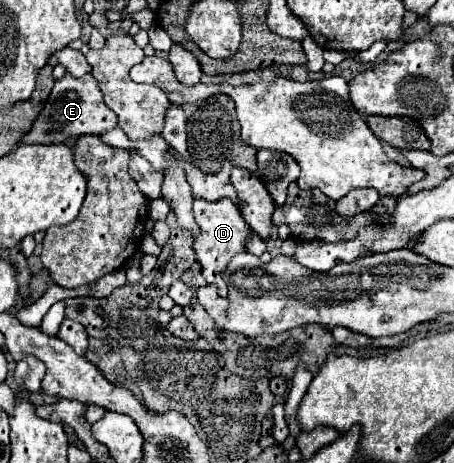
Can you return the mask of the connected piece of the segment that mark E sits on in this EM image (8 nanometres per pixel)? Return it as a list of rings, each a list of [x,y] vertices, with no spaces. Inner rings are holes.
[[[87,73],[83,77],[73,77],[73,75],[63,75],[59,81],[55,81],[53,91],[43,107],[43,111],[39,113],[39,117],[35,119],[31,131],[23,137],[21,143],[29,143],[29,145],[55,145],[55,143],[65,143],[73,137],[79,135],[87,135],[87,133],[97,133],[101,135],[107,129],[113,129],[117,125],[117,117],[111,109],[107,109],[99,83],[97,79]]]

